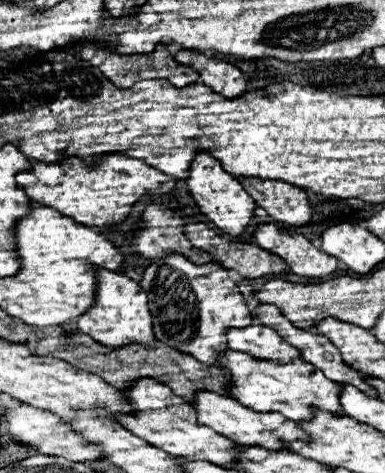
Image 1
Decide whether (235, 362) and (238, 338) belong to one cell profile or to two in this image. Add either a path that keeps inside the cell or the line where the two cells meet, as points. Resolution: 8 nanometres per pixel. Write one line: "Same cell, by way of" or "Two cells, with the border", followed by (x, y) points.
Two cells, with the border (228, 350), (246, 353), (248, 356), (259, 361), (274, 361), (280, 364), (287, 364), (301, 358)

